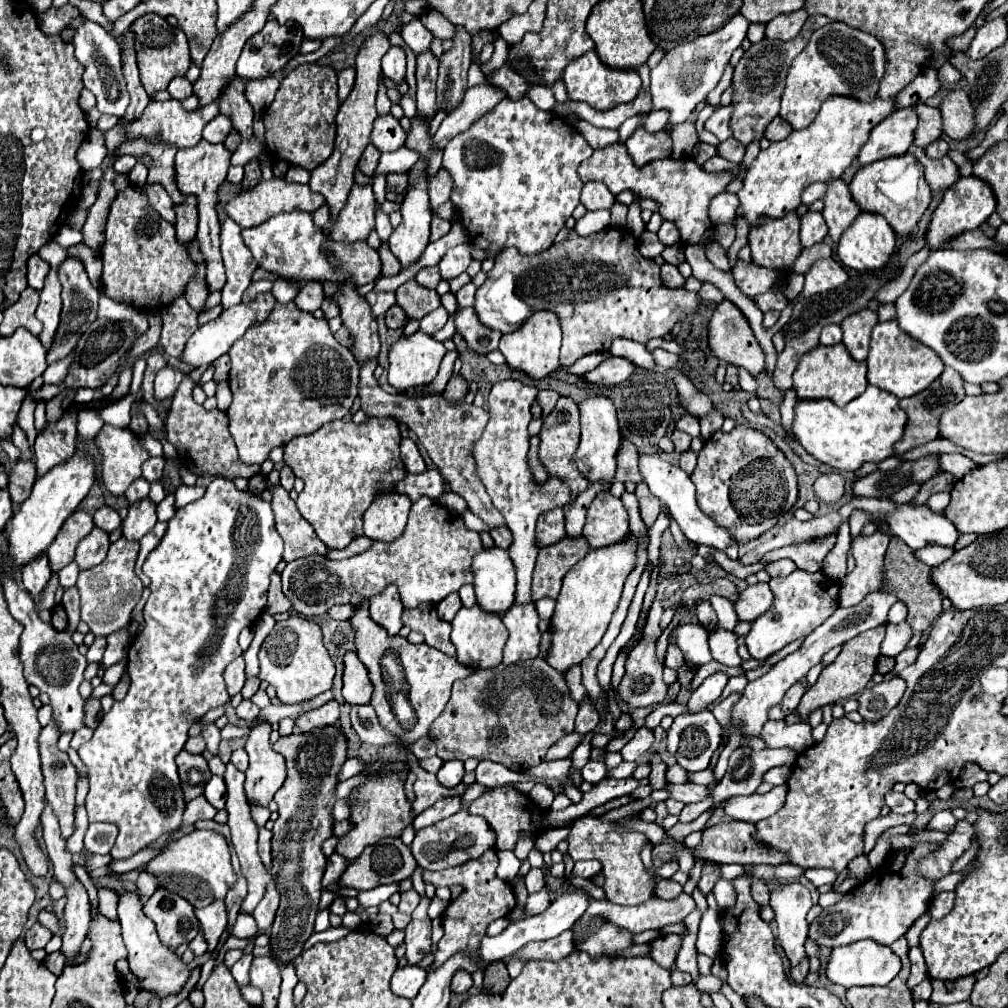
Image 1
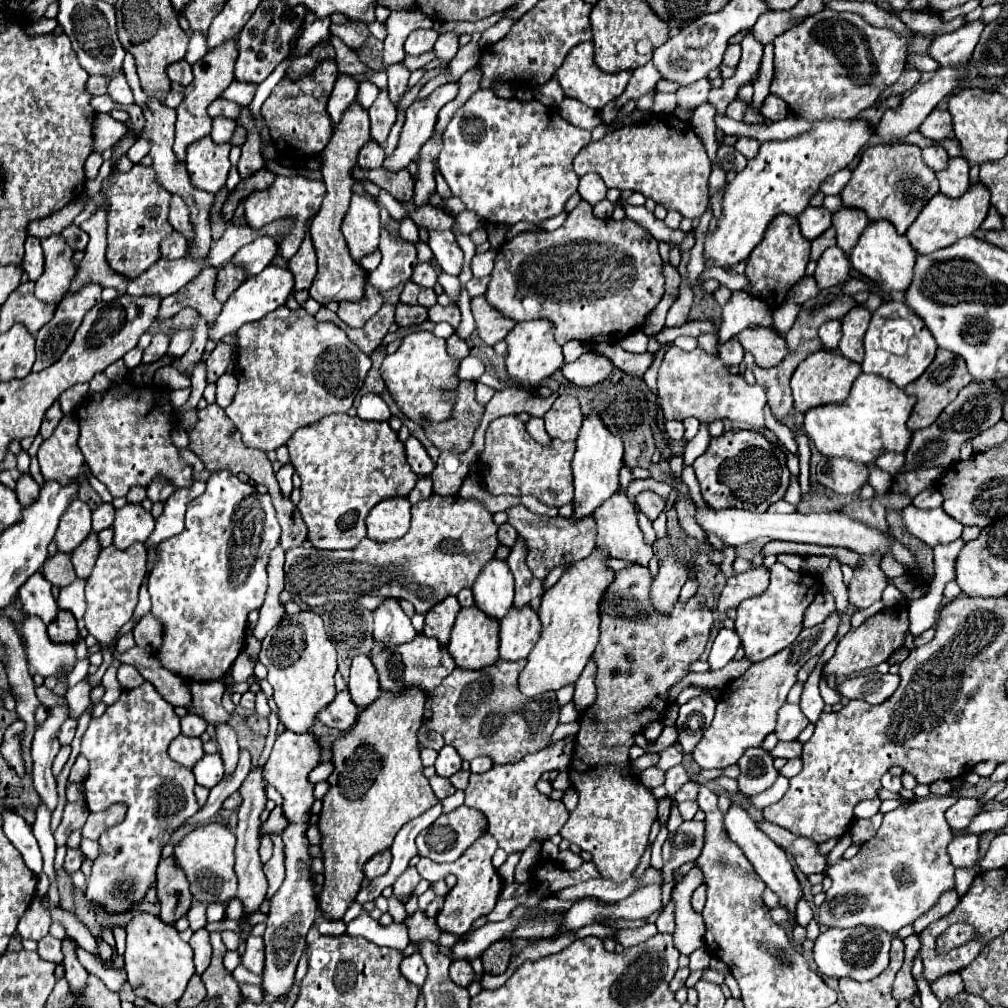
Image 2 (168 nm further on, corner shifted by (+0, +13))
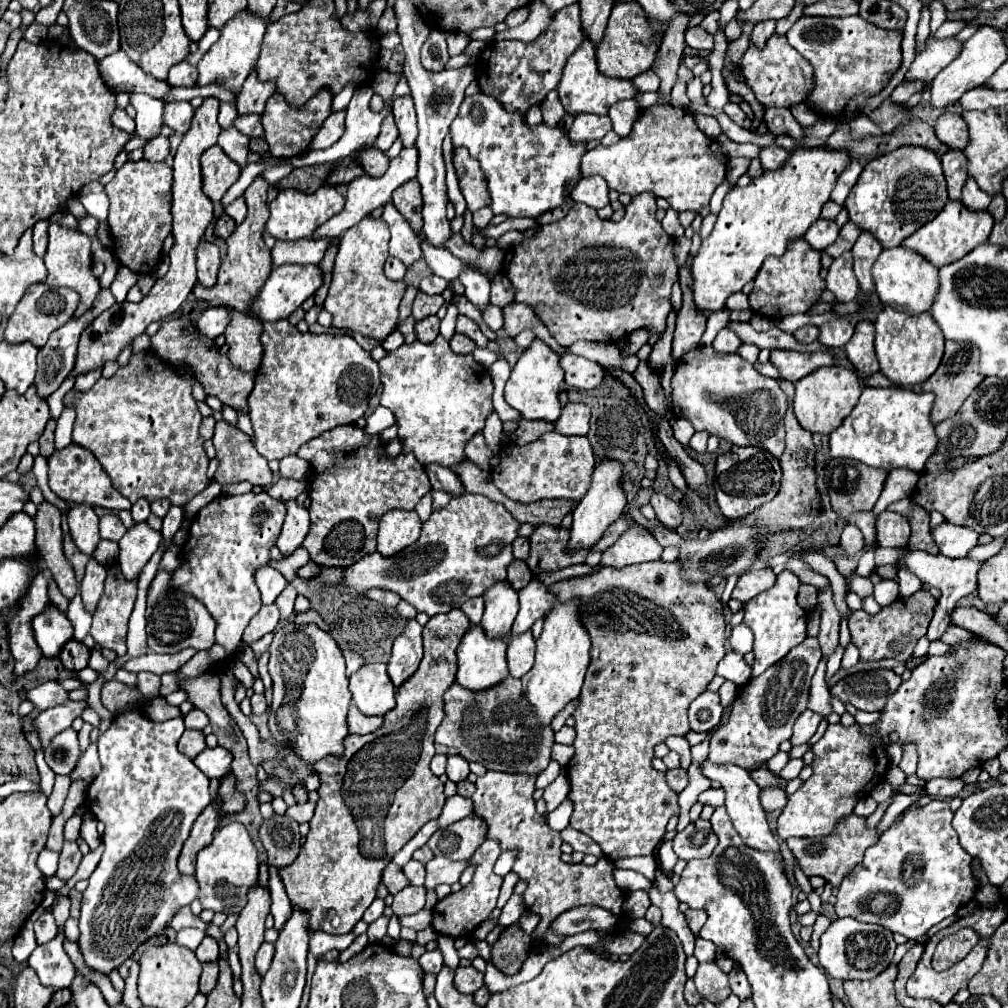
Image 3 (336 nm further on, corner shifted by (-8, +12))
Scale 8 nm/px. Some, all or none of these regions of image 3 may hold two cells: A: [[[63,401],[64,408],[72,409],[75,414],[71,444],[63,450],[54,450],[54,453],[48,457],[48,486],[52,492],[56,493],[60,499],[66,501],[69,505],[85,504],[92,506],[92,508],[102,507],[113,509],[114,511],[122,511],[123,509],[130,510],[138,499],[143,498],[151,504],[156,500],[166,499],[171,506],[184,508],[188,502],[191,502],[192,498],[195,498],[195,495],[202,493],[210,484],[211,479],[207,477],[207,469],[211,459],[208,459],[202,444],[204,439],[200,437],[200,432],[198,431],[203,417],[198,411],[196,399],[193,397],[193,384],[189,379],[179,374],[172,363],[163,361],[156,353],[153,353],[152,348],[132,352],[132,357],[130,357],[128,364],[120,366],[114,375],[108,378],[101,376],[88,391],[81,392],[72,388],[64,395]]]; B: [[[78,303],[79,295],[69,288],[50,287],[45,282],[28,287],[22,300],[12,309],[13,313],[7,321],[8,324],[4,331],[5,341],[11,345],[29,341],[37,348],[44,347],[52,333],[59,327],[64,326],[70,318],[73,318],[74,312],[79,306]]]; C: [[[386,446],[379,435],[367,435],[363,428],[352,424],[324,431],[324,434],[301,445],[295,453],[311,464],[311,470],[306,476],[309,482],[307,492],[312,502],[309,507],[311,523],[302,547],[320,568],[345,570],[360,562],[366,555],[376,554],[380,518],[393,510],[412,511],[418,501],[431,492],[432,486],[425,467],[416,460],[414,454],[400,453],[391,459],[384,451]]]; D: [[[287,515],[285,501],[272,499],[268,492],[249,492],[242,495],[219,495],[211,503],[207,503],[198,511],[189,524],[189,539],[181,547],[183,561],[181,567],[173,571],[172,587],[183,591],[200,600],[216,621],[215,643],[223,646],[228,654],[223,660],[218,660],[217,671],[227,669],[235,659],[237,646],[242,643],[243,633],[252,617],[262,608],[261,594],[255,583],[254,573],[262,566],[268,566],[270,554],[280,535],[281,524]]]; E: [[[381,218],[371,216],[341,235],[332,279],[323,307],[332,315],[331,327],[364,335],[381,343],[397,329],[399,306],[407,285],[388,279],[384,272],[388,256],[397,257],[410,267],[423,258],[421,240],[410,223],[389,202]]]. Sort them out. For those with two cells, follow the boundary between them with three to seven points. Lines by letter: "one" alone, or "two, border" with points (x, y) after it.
A: two, border (71, 444), (82, 446), (88, 450), (100, 465), (111, 484), (132, 504)
B: one
C: one
D: one
E: two, border (380, 218), (386, 223), (390, 233), (388, 241), (389, 255)

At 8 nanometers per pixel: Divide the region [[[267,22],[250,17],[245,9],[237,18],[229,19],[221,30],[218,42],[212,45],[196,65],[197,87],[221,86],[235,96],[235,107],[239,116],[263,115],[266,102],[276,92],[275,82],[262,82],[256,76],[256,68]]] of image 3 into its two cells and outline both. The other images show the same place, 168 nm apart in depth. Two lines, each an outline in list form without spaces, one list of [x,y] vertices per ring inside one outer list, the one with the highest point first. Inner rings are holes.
[[[246,9],[237,18],[229,19],[221,30],[218,42],[210,47],[195,66],[197,70],[196,86],[205,87],[215,84],[215,86],[221,86],[230,91],[234,96],[238,96],[245,79],[256,68],[266,24],[267,22],[263,22],[261,18],[250,17]]]
[[[253,69],[245,79],[240,94],[235,96],[235,107],[239,116],[263,115],[266,102],[276,92],[275,82],[262,82]]]

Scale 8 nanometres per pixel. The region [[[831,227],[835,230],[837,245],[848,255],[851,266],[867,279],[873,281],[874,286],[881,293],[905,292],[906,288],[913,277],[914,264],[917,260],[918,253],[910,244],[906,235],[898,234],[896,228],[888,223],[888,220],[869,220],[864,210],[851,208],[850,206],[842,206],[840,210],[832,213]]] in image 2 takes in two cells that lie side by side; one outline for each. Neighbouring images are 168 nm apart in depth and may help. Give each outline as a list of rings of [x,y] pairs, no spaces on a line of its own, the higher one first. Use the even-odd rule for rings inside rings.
[[[843,205],[840,210],[832,213],[831,227],[835,230],[837,245],[848,256],[868,221],[864,210],[850,206]]]
[[[869,220],[864,231],[860,233],[856,244],[851,248],[849,261],[851,266],[867,279],[873,281],[874,286],[881,293],[905,292],[913,277],[914,264],[918,253],[910,244],[906,235],[898,234],[896,228],[888,220]]]

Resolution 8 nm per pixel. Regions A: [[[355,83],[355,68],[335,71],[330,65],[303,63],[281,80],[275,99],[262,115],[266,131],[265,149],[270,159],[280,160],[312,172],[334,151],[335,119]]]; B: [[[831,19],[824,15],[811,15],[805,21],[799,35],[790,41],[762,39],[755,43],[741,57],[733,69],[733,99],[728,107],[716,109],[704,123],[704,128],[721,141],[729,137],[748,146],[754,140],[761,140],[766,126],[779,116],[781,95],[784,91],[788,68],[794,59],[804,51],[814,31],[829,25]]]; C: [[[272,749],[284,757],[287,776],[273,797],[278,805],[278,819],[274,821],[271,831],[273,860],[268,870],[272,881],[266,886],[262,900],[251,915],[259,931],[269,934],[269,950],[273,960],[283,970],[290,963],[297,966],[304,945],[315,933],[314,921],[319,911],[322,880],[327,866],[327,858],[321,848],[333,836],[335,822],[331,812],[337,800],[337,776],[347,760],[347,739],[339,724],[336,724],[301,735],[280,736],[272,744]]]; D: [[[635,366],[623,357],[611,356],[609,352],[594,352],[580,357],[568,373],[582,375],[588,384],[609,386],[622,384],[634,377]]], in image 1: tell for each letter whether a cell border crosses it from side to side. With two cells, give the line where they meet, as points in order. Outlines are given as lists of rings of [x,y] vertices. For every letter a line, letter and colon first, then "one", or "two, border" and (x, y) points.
A: two, border (337, 72), (336, 91), (338, 100), (341, 103)
B: two, border (731, 104), (732, 112), (728, 125), (733, 135)
C: two, border (271, 881), (279, 892), (280, 898), (268, 933)
D: two, border (611, 356), (596, 366), (582, 375)

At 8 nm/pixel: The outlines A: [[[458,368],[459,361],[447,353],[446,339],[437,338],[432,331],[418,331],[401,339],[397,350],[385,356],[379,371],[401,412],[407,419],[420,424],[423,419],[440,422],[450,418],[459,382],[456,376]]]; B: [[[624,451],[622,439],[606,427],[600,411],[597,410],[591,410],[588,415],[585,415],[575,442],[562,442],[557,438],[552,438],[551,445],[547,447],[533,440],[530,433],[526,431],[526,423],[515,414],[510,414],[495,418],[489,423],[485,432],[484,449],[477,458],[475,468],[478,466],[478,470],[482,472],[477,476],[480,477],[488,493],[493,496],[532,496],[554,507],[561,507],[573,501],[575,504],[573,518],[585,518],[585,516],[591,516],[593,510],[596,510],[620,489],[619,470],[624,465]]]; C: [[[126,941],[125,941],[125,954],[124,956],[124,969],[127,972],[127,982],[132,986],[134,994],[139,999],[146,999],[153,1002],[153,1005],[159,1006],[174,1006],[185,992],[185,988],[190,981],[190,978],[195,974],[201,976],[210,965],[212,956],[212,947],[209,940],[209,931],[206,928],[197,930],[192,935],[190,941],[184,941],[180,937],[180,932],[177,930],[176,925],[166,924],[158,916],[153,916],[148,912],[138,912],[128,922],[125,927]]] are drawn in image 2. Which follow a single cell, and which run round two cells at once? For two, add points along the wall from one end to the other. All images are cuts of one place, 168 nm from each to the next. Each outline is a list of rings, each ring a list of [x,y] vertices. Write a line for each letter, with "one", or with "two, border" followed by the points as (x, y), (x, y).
A: one
B: two, border (575, 442), (574, 452), (570, 461), (573, 476), (573, 500)
C: two, border (189, 941), (193, 953), (192, 961), (195, 972)

